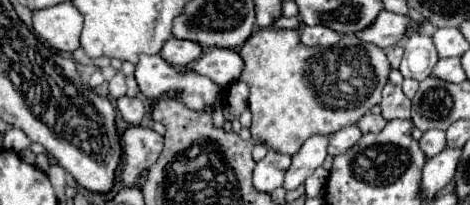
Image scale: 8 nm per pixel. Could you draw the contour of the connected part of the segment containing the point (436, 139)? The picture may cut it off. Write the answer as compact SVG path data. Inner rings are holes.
M439 129L425 131L423 137L419 139L419 147L421 147L421 151L423 151L427 157L437 155L437 153L443 151L443 147L445 147L445 131L439 131Z

